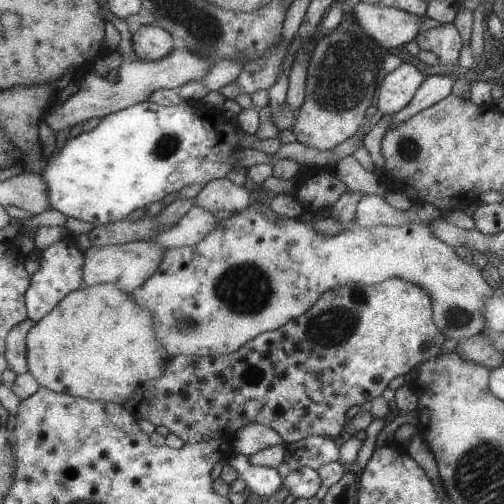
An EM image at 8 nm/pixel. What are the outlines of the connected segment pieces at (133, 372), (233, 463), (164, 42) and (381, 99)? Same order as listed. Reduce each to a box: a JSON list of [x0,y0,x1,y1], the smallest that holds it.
[[25,284,170,407],[227,452,283,500],[131,25,174,61],[375,62,421,115]]

